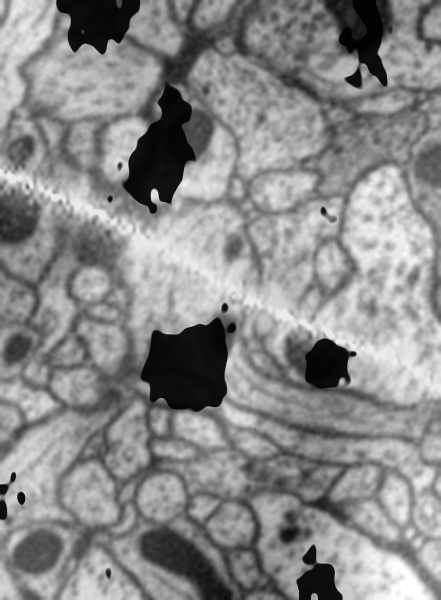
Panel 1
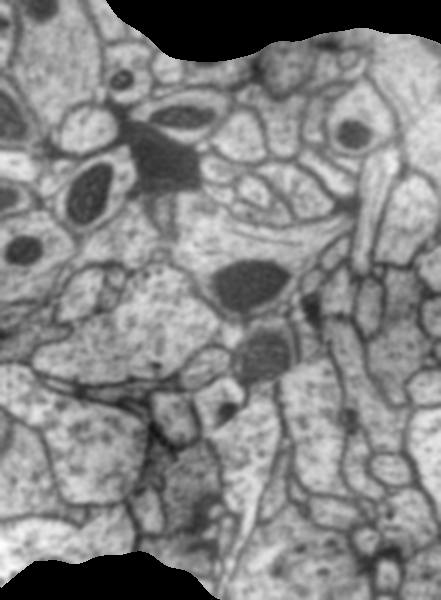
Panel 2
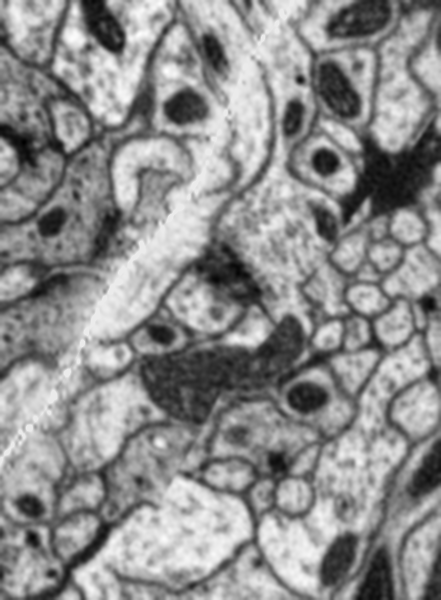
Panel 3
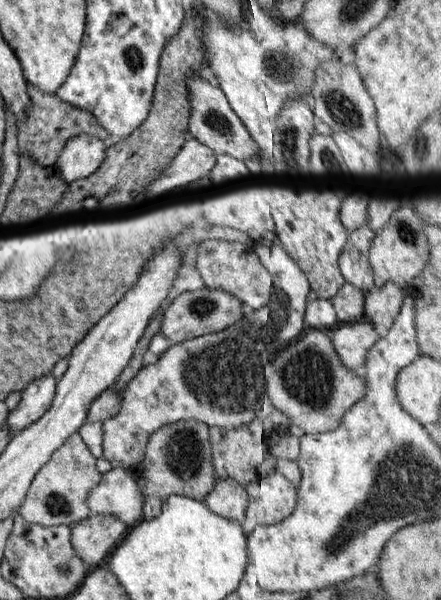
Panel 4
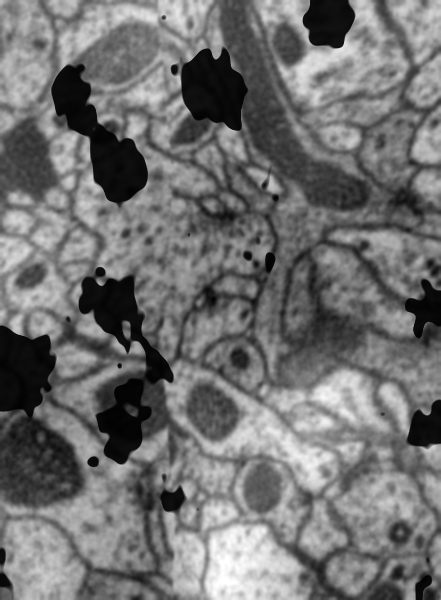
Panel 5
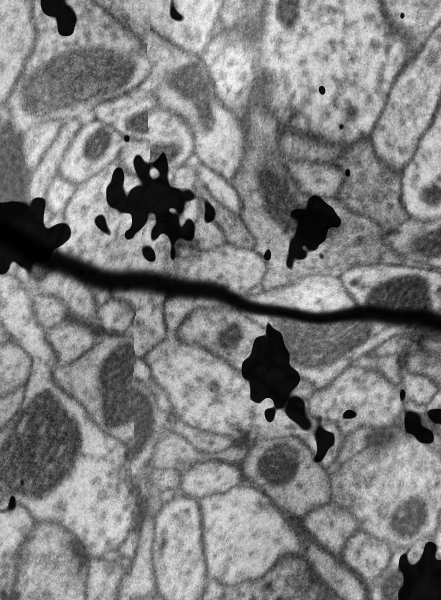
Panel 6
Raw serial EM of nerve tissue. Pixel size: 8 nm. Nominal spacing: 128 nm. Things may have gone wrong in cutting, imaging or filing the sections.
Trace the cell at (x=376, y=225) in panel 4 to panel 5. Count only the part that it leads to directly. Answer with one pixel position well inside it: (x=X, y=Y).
(x=54, y=226)

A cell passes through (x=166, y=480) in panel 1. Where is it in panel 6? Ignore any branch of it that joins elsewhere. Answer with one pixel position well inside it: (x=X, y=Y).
(x=180, y=570)

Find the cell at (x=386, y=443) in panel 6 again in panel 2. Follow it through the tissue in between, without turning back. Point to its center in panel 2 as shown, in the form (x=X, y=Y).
(x=339, y=514)

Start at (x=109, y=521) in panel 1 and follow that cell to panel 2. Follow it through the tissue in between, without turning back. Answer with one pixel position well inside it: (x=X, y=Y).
(x=412, y=216)

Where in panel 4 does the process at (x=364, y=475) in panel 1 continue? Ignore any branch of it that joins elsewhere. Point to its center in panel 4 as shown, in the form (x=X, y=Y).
(x=94, y=538)

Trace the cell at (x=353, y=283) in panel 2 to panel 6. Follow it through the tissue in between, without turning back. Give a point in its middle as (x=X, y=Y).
(x=71, y=340)

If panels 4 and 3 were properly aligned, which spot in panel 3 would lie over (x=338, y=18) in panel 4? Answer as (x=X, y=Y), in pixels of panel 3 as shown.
(x=347, y=29)

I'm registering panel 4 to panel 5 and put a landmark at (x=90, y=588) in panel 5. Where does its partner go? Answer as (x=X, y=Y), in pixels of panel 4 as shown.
(x=370, y=597)

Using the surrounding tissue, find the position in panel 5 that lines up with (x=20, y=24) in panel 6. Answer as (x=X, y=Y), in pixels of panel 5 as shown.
(x=29, y=33)

